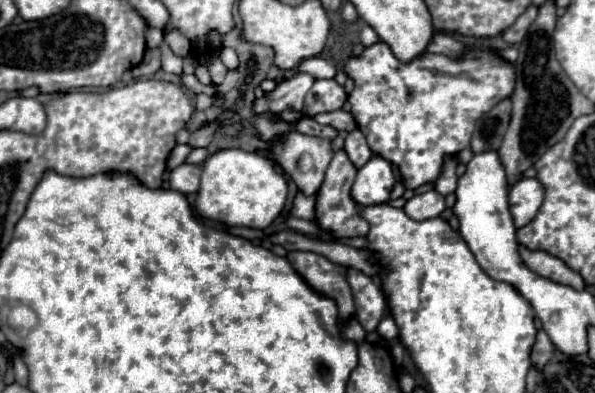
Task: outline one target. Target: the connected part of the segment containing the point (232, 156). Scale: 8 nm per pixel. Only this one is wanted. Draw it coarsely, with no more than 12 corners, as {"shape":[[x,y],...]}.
{"shape":[[219,150],[203,164],[197,212],[263,230],[287,180],[267,158]]}

